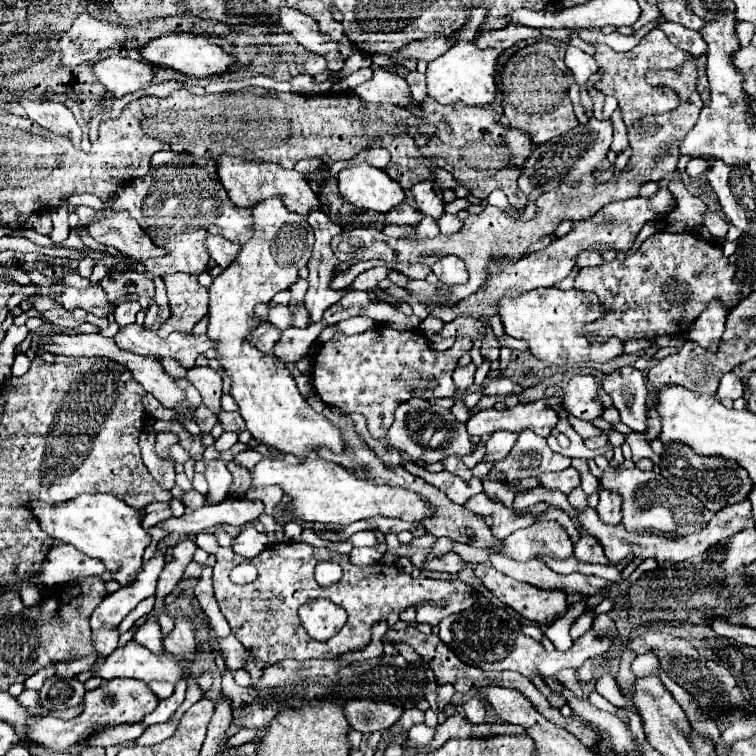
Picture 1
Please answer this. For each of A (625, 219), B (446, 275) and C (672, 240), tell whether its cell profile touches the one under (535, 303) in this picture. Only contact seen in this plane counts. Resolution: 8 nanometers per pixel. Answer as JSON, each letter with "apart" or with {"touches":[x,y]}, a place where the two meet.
{"A":{"touches":[522,292]},"B":"apart","C":{"touches":[595,319]}}

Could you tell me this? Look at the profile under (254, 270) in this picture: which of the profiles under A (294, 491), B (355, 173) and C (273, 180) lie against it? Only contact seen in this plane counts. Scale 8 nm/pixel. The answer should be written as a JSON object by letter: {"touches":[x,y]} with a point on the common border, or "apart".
{"A":{"touches":[299,457]},"B":"apart","C":{"touches":[283,204]}}

